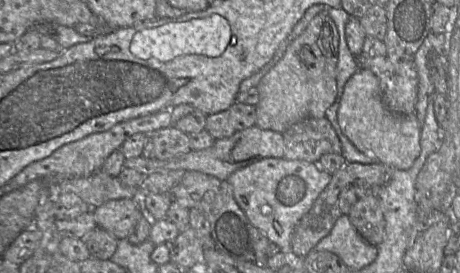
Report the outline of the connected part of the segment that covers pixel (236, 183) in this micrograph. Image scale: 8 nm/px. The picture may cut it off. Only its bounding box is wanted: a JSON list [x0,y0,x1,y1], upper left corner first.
[226,158,332,257]

